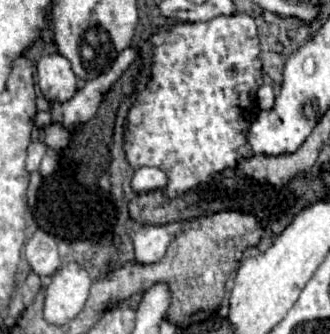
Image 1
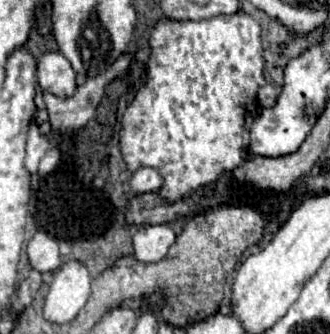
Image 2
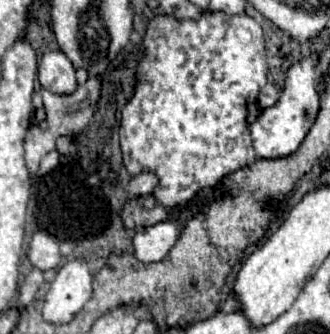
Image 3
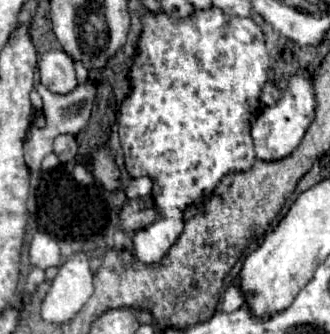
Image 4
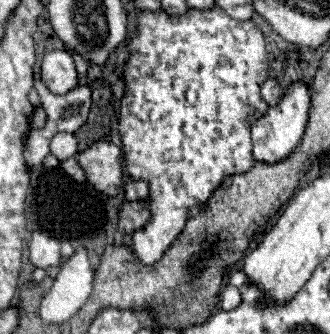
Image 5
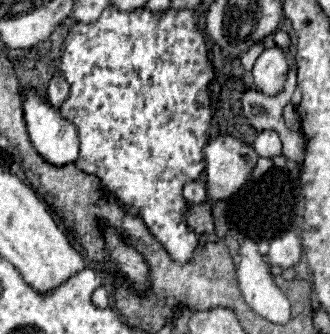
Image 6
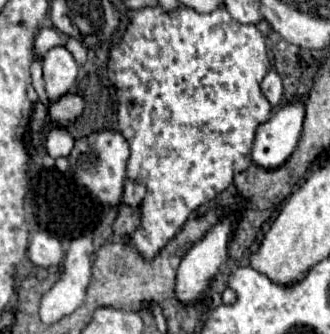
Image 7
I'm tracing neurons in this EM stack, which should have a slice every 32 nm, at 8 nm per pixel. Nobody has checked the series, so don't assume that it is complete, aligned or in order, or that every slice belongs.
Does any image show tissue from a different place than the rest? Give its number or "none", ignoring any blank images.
none

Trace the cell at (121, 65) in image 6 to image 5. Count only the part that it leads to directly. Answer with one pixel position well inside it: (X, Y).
(194, 82)

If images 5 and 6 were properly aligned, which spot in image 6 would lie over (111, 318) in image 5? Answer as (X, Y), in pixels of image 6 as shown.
(218, 318)

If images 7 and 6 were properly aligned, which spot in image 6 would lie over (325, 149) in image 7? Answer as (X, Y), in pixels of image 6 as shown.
(4, 149)

